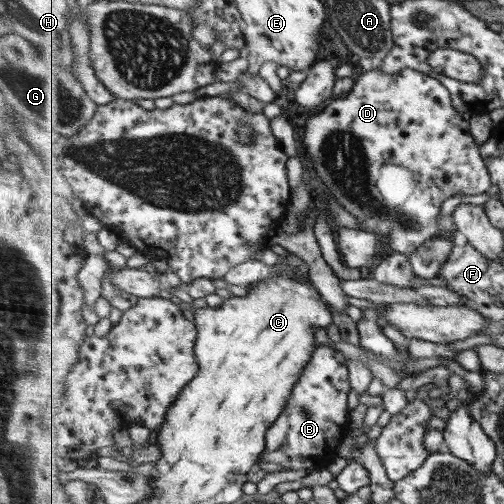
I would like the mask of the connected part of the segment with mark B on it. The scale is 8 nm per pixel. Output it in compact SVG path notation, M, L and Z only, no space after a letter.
M317 344L311 362L293 388L293 396L266 436L267 451L259 465L265 472L299 468L326 468L338 455L339 440L346 438L351 391L350 368L343 352L333 346Z

